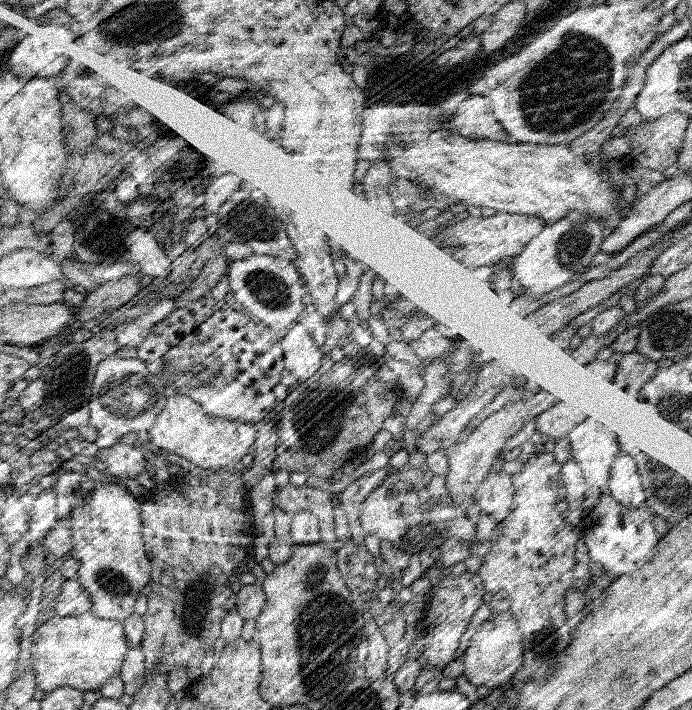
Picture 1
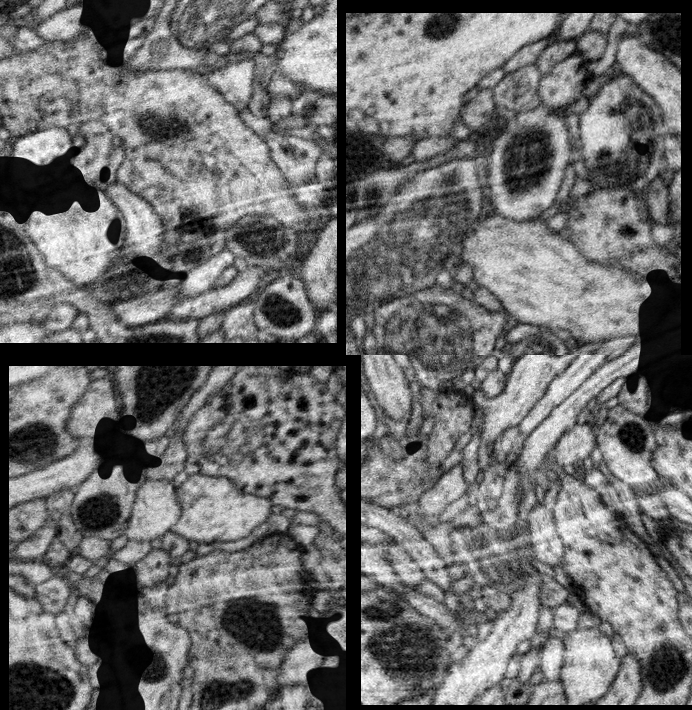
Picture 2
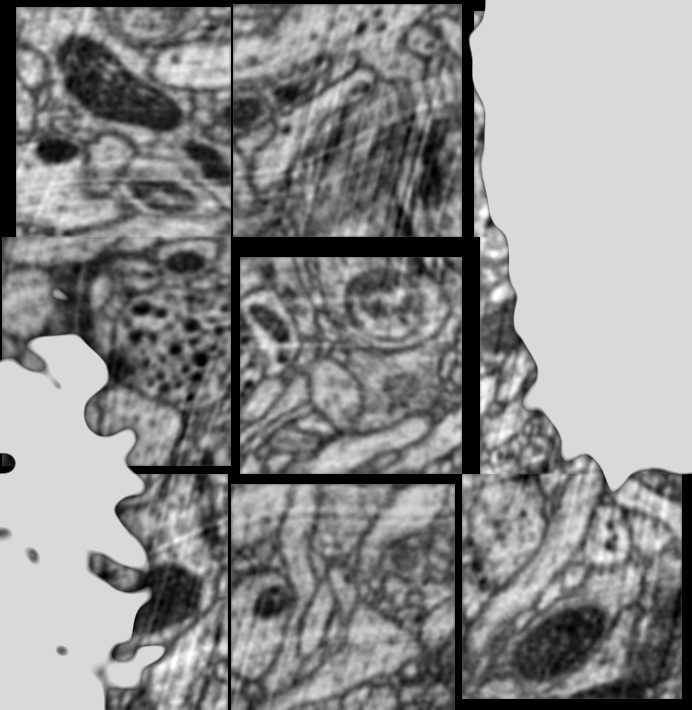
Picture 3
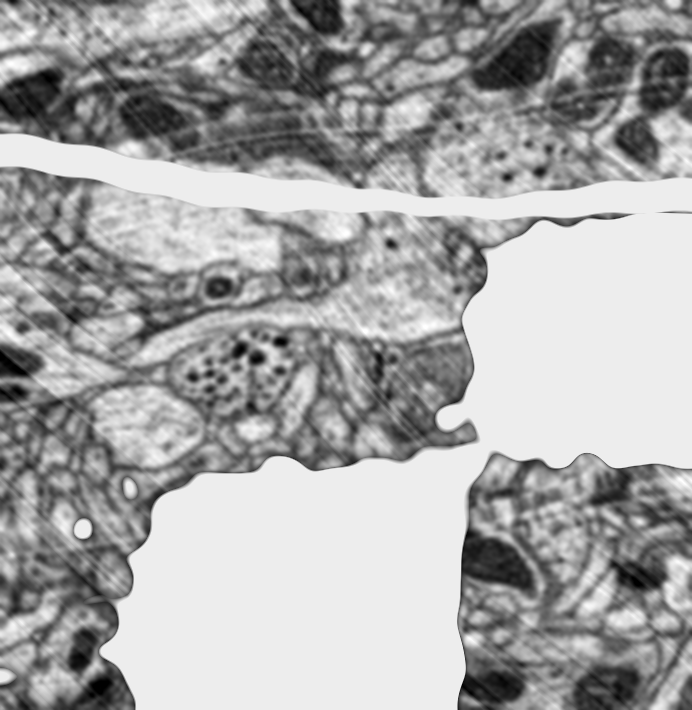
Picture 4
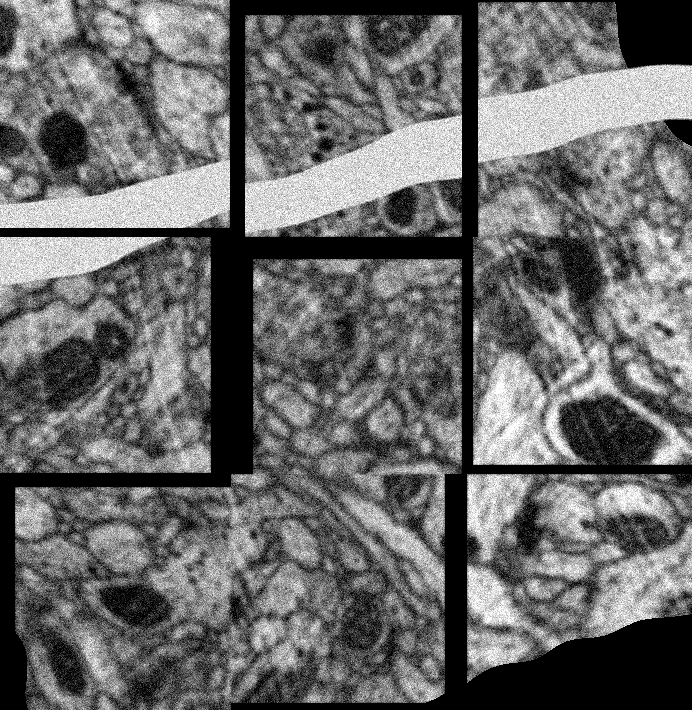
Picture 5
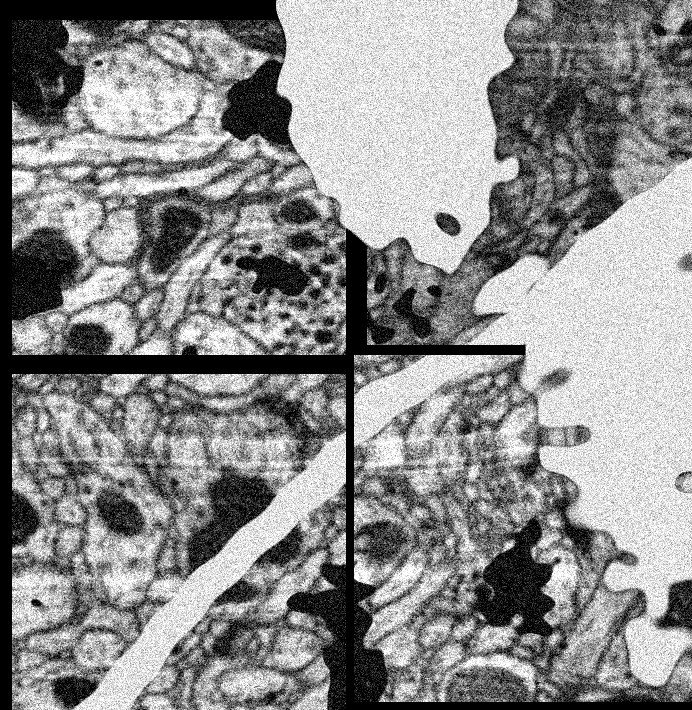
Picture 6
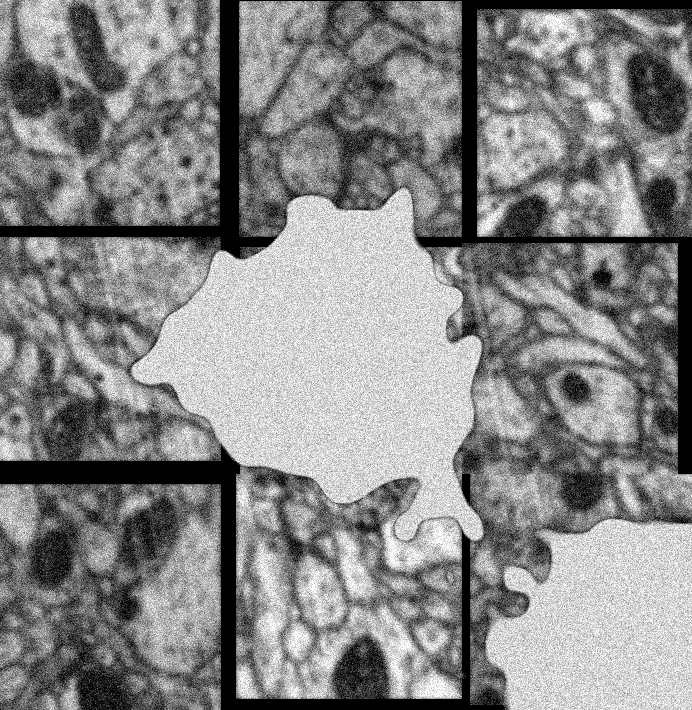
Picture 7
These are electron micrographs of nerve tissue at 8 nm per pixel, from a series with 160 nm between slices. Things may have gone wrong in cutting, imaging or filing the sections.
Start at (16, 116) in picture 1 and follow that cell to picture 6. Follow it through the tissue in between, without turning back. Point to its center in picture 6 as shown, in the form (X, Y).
(132, 94)

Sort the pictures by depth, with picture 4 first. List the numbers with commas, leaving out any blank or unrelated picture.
4, 7, 3, 6, 2, 5, 1

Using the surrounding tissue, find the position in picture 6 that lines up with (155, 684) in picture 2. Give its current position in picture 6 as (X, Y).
(133, 535)

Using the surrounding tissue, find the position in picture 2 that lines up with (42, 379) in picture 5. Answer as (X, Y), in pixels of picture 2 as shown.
(417, 676)

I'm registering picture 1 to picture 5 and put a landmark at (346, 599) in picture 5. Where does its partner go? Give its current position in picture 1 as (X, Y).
(647, 342)

